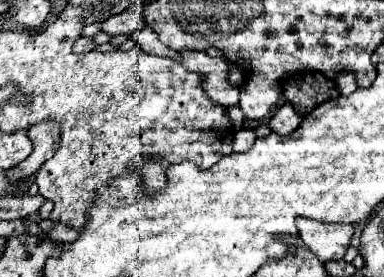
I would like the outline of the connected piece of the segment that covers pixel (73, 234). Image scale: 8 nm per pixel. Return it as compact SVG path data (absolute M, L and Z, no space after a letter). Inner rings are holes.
M54 222L52 230L46 236L56 242L74 242L78 238L78 234L80 234L80 230L70 228L68 224L62 224L62 222Z

